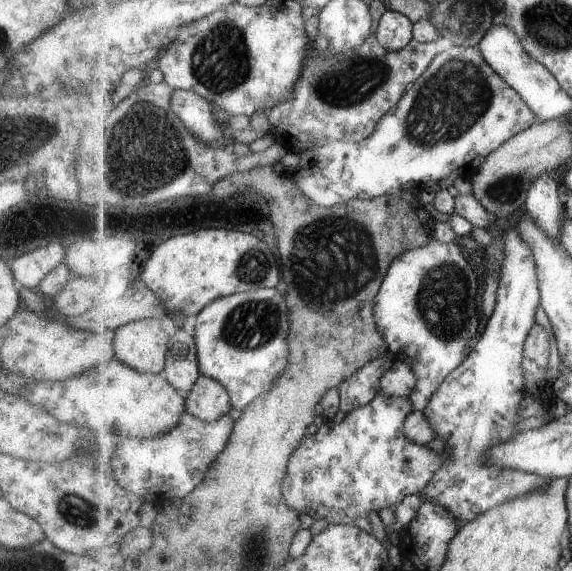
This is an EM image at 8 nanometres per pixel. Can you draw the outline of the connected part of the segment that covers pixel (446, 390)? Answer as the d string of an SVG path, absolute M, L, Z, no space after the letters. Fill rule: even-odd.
M515 227L508 229L504 239L507 257L503 261L503 273L499 283L495 312L489 318L485 331L470 355L458 369L455 369L455 372L452 372L443 381L424 410L425 415L429 417L429 421L433 423L433 427L439 433L437 437L447 439L445 447L447 457L445 457L443 467L439 467L439 471L435 471L433 481L425 487L423 493L427 499L433 499L438 505L445 507L449 511L449 515L455 517L462 524L474 521L483 513L488 513L499 505L505 505L511 499L517 499L525 493L541 491L549 485L553 485L551 477L543 477L537 473L526 473L517 469L503 469L503 467L487 463L487 455L491 455L491 451L495 447L499 447L507 441L513 441L513 437L517 437L521 433L519 421L523 421L523 417L519 415L519 407L521 407L523 399L527 397L527 393L525 393L527 379L524 371L524 345L527 337L530 336L531 329L535 328L535 313L537 313L537 307L541 306L539 277L533 249L527 245L527 241L521 237L521 233Z

